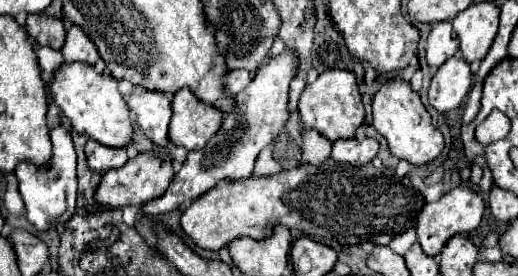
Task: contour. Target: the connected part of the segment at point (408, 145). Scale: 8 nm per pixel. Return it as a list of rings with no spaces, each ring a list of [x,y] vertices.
[[[394,78],[376,92],[372,100],[374,110],[374,128],[388,140],[390,154],[408,160],[414,166],[422,166],[432,162],[444,148],[444,136],[440,130],[434,128],[432,118],[428,110],[424,108],[420,96],[410,88],[408,82],[402,82],[400,78]]]

